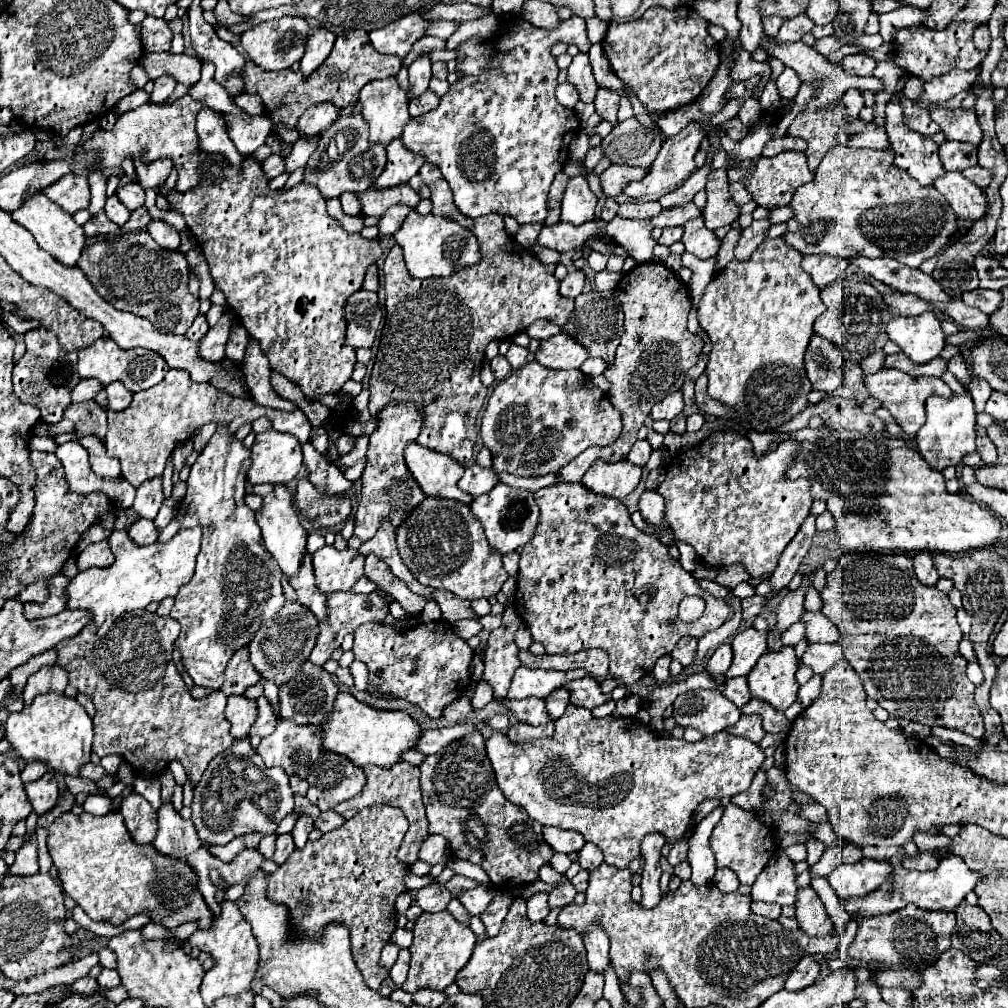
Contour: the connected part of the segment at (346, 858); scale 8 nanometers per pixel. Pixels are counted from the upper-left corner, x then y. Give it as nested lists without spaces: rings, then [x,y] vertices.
[[[370,806],[346,820],[334,832],[322,834],[316,842],[308,842],[304,850],[294,850],[290,858],[268,876],[268,896],[288,906],[292,924],[298,932],[314,934],[326,922],[342,922],[348,926],[351,951],[368,988],[378,990],[388,970],[378,964],[384,944],[396,928],[394,900],[404,892],[402,878],[408,866],[396,860],[398,846],[408,830],[402,810],[392,806]]]

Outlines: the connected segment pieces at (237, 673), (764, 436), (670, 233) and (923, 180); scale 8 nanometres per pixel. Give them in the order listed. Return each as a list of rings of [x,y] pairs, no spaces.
[[[242,648],[242,650],[238,650],[238,652],[230,658],[230,664],[228,664],[228,668],[226,668],[226,678],[224,678],[224,684],[222,684],[220,692],[226,694],[226,696],[244,694],[244,690],[246,690],[248,686],[254,686],[256,682],[260,682],[258,672],[254,670],[254,666],[250,666],[246,648]]]
[[[748,430],[746,437],[753,444],[753,452],[755,457],[761,457],[768,453],[772,443],[778,442],[784,435],[784,433],[759,433],[754,430]]]
[[[674,226],[674,228],[664,228],[662,236],[658,238],[658,244],[664,244],[664,246],[670,246],[674,242],[678,242],[682,238],[682,226]]]
[[[896,102],[886,104],[884,128],[894,150],[894,166],[908,172],[908,176],[916,178],[926,188],[946,174],[938,158],[938,144],[934,144],[930,136],[902,130],[902,110]]]

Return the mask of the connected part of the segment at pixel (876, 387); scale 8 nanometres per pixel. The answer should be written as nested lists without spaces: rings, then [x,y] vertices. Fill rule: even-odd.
[[[880,370],[880,372],[872,374],[870,378],[866,378],[866,390],[870,392],[870,398],[878,400],[882,404],[882,408],[886,408],[894,416],[894,420],[900,424],[902,432],[908,436],[916,436],[916,432],[922,428],[922,422],[926,420],[924,402],[928,396],[944,396],[944,398],[952,396],[952,390],[948,388],[948,384],[942,378],[936,378],[936,376],[912,378],[898,370]]]

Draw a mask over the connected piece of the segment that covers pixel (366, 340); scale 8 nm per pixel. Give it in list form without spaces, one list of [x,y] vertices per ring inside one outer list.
[[[358,290],[348,296],[344,304],[346,318],[346,344],[352,348],[370,348],[378,326],[382,324],[382,310],[378,306],[376,292]]]

